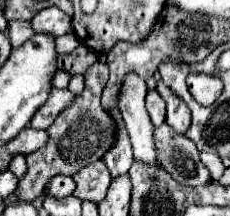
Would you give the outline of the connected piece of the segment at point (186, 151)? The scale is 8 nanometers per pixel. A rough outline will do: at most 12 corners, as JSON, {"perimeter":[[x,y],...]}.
{"perimeter":[[164,123],[158,165],[188,187],[210,183],[196,145]]}

